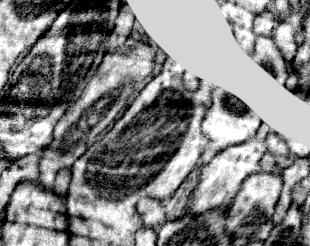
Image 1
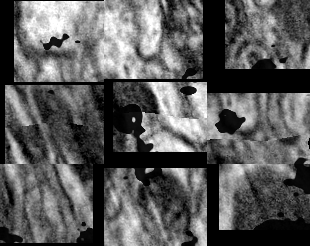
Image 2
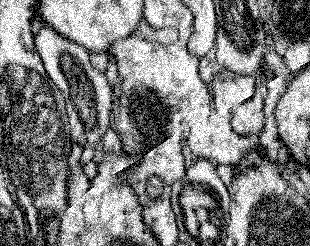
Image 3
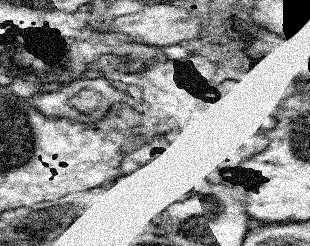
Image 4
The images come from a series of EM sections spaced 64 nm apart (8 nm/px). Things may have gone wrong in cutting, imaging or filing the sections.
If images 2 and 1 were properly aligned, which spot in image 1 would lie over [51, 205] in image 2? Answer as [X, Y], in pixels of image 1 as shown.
[144, 63]

